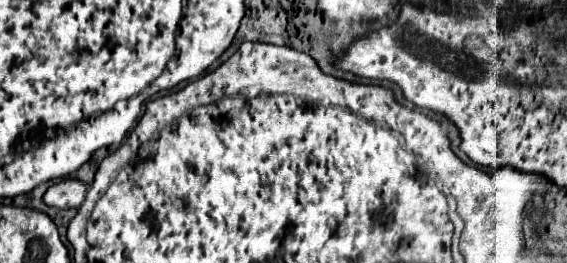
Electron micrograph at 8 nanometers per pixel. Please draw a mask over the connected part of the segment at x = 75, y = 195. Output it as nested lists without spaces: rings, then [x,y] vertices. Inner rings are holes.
[[[64,180],[50,186],[44,194],[44,204],[54,208],[78,208],[86,196],[88,186],[78,180]]]

